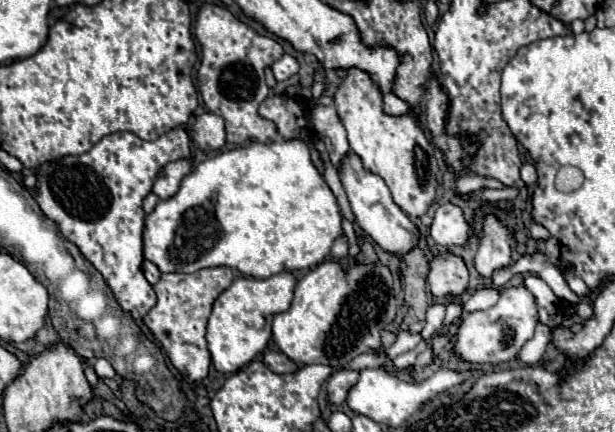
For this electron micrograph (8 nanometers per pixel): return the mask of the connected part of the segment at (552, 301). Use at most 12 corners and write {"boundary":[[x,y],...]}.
{"boundary":[[536,274],[524,286],[536,300],[540,322],[556,328],[562,322],[558,298]]}

